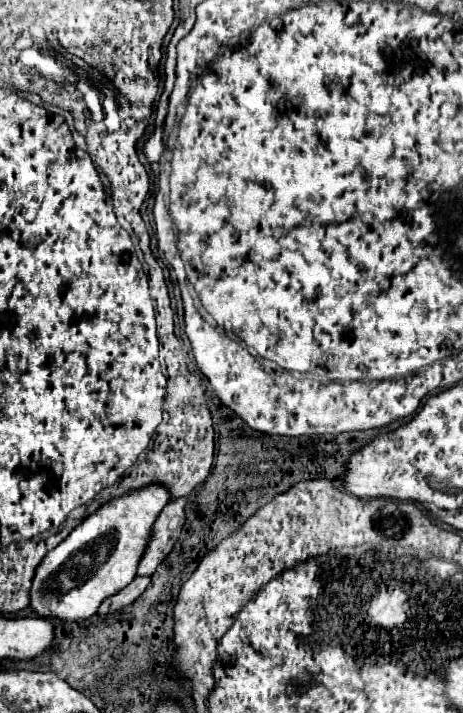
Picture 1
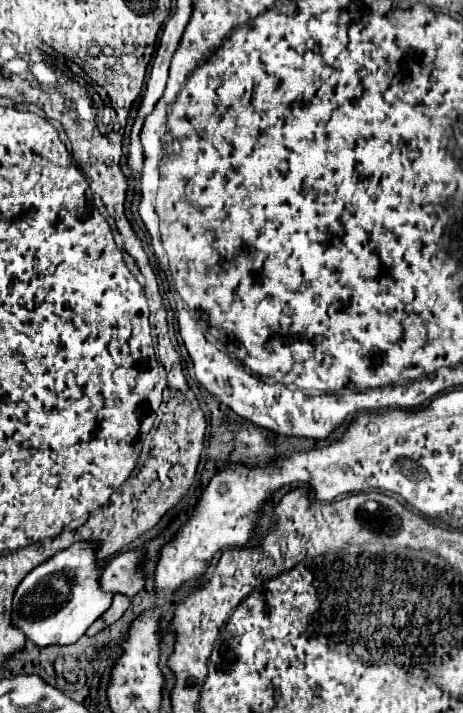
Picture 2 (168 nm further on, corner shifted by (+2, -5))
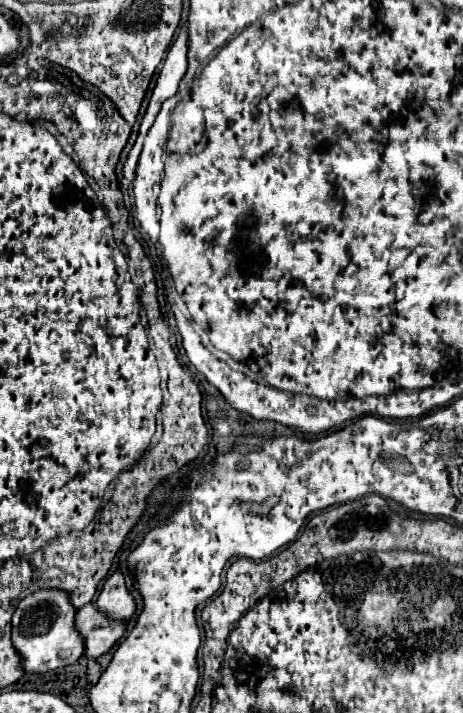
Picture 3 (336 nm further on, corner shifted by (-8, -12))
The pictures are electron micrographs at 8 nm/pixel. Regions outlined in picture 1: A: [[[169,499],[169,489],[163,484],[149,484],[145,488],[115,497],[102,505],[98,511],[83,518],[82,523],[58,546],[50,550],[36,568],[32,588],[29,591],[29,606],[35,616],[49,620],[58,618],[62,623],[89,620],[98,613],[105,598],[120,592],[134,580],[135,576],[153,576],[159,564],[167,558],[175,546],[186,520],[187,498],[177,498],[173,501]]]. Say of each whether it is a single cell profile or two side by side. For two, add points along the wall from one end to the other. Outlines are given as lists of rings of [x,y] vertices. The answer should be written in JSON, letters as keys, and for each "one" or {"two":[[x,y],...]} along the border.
{"A":{"two":[[169,501],[153,522],[148,542],[137,561],[137,575]]}}

